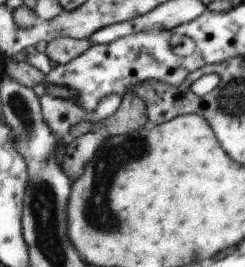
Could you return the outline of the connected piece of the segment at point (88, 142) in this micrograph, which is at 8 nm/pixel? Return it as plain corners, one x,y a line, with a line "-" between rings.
87,132
67,143
66,155
59,168
66,174
70,182
82,175
82,169
92,159
94,151
100,147
100,143
104,139
108,139
102,135
102,132

